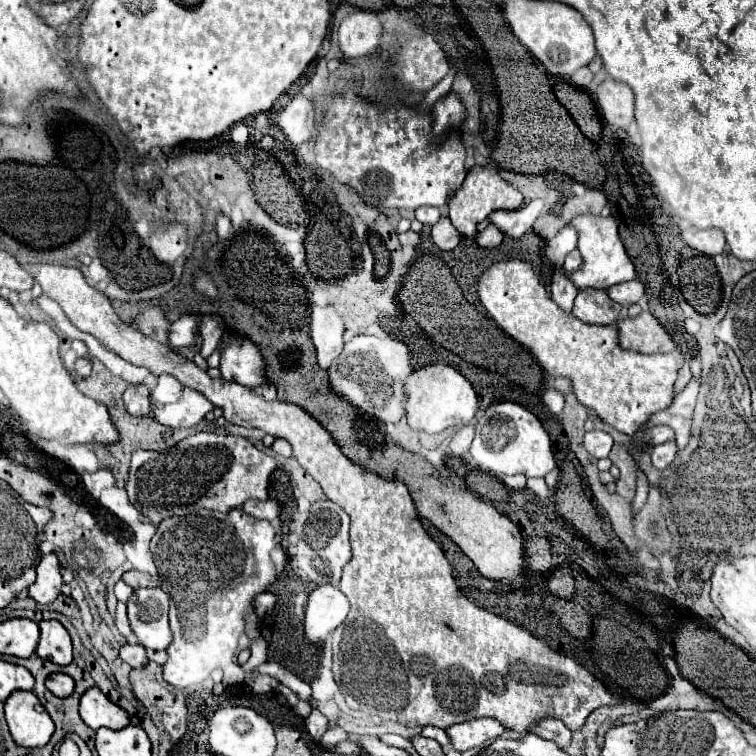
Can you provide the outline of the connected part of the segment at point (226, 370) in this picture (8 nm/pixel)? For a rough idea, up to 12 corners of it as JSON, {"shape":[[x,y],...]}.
{"shape":[[243,337],[221,345],[221,377],[249,389],[267,381],[265,361]]}

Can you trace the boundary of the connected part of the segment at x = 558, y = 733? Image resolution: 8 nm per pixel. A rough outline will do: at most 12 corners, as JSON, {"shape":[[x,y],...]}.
{"shape":[[543,719],[531,733],[555,741],[571,743],[571,731],[559,719]]}

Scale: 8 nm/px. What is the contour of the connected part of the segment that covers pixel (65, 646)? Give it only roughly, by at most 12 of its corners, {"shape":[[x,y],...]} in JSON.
{"shape":[[41,621],[35,653],[69,665],[73,647],[59,621]]}

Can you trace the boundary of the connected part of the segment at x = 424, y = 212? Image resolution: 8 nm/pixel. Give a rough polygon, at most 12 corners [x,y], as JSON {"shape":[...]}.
{"shape":[[419,207],[415,217],[423,225],[435,225],[439,207]]}

